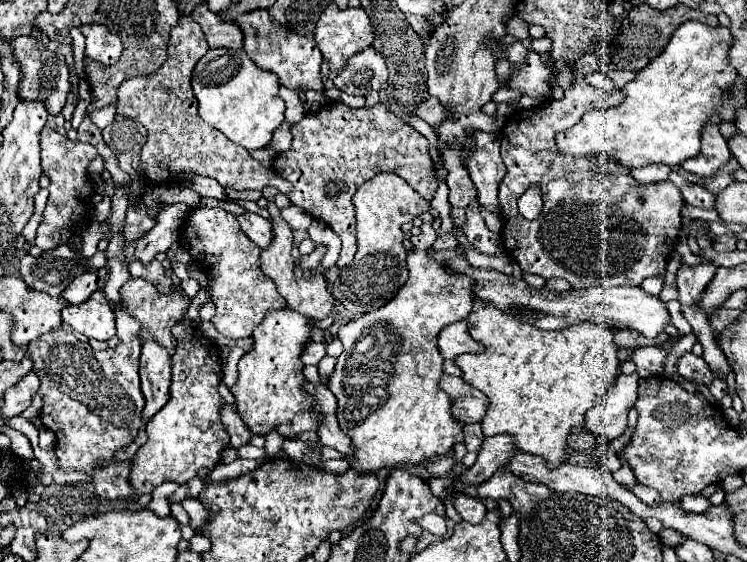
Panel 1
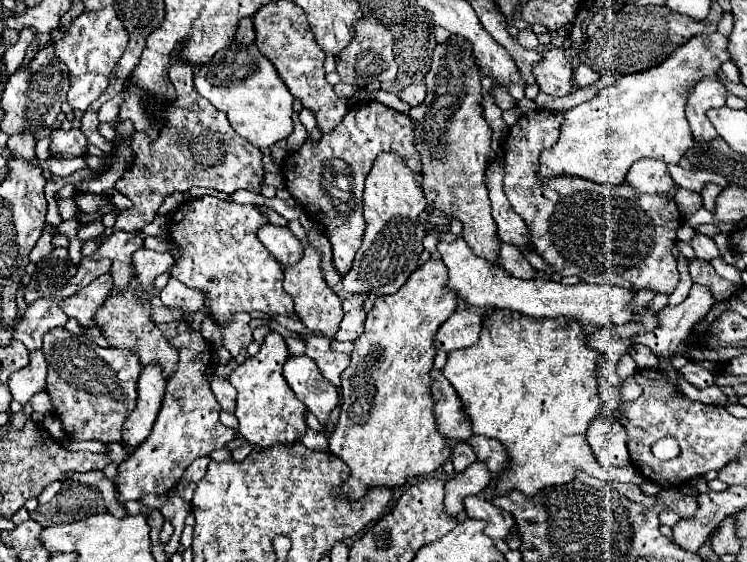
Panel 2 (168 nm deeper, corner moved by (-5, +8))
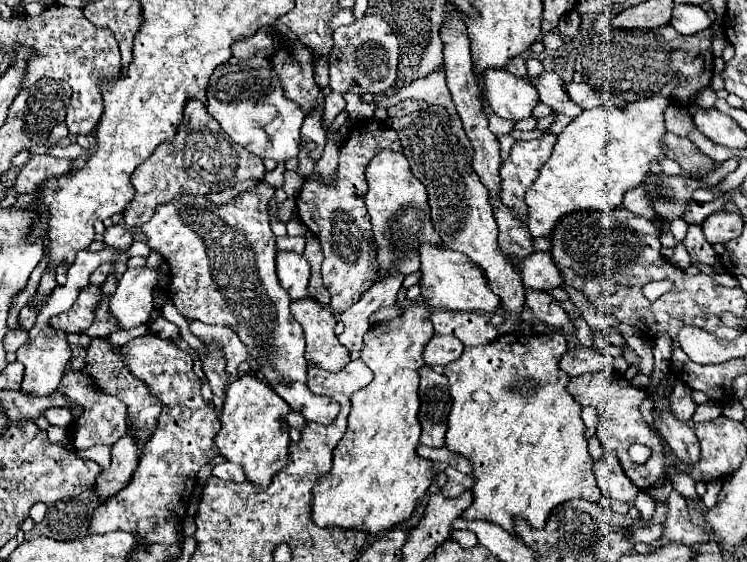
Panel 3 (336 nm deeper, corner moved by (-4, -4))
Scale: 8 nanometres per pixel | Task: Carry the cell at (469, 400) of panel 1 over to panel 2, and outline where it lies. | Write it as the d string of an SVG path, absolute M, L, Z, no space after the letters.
M436 368L430 370L432 376L432 398L434 398L434 418L436 428L442 436L450 440L466 440L472 436L468 424L464 424L464 412L460 412L460 400L456 400L456 392L452 392L452 384L444 378L444 374Z

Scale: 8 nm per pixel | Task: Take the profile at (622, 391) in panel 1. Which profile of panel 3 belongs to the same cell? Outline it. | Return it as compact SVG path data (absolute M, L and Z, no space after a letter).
M603 450L601 458L595 460L595 464L593 464L593 474L597 478L601 494L623 500L627 504L631 504L635 500L639 488L635 488L635 484L631 484L631 480L627 480L627 474L623 472L619 460L615 460L613 452Z

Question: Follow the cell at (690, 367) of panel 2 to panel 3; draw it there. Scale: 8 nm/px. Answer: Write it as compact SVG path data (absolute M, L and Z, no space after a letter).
M677 382L677 386L671 392L671 410L675 414L675 418L679 418L681 422L691 420L693 412L695 412L697 404L691 398L691 388L687 388L687 384Z

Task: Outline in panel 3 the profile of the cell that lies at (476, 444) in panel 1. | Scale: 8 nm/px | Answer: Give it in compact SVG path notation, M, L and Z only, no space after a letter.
M447 466L447 468L445 468L445 474L447 474L449 482L441 488L443 496L447 496L447 498L455 498L455 496L459 496L463 490L473 488L473 482L475 482L475 480L473 480L473 476L463 474L463 472L459 472L459 470L451 468L451 466Z

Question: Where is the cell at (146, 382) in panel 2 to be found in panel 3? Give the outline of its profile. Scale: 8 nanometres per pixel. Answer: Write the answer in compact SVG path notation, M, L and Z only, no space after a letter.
M129 428L129 432L121 436L117 444L113 444L111 448L111 468L97 476L95 488L101 500L117 494L131 480L139 456L141 456L141 444L135 444L135 440L131 440L131 428Z

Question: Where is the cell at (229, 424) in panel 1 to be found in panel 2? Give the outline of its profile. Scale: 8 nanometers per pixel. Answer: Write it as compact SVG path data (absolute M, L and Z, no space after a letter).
M214 378L210 382L210 388L214 392L214 396L218 398L220 406L228 412L234 412L234 398L236 398L236 390L232 388L232 384L226 378Z

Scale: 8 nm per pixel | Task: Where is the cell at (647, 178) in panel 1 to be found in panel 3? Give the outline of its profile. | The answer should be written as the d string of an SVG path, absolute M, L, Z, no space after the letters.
M641 186L631 188L625 198L623 198L623 208L627 208L629 212L635 212L639 216L645 216L649 220L657 220L659 216L655 216L655 210L651 208L651 198L643 192Z

